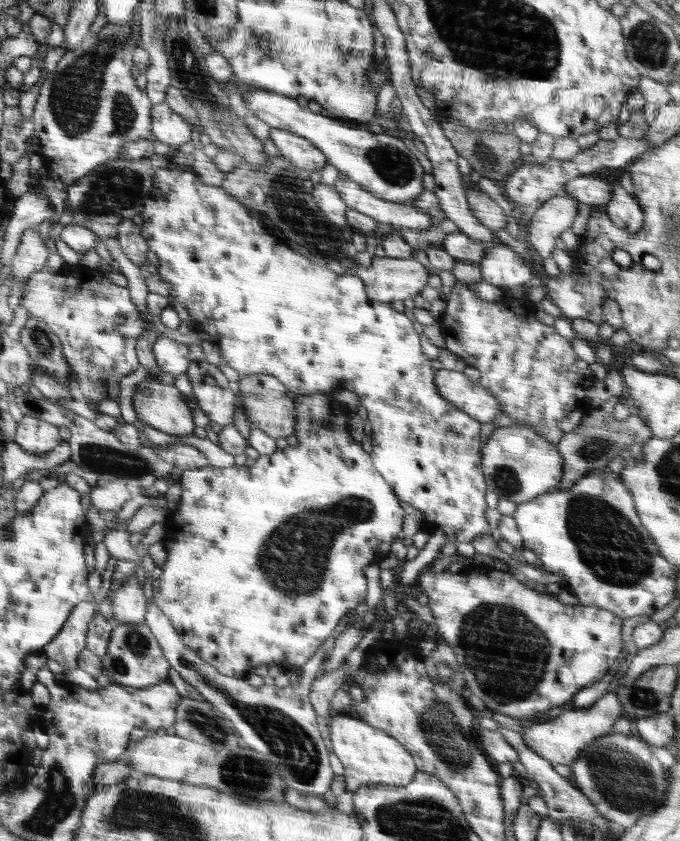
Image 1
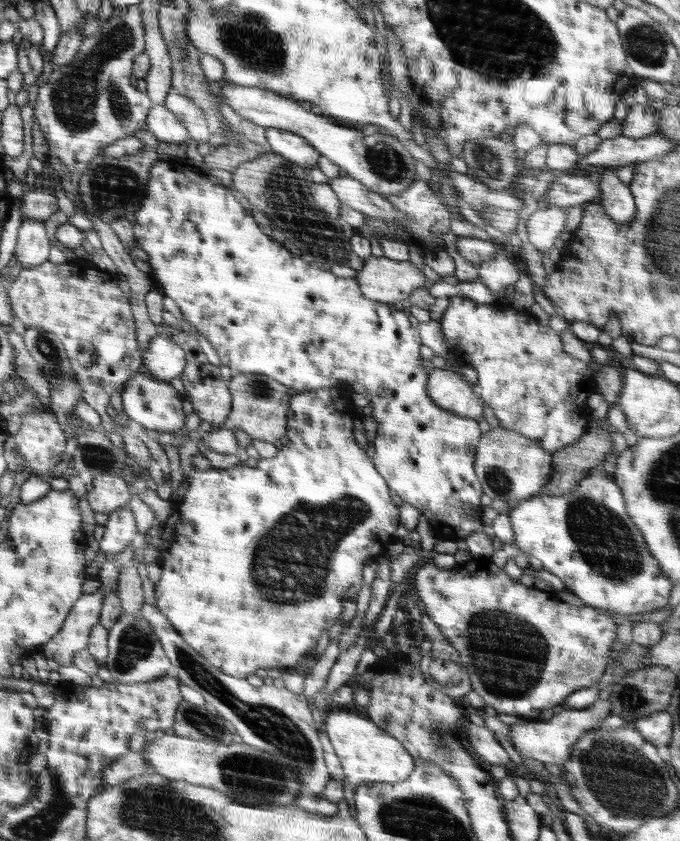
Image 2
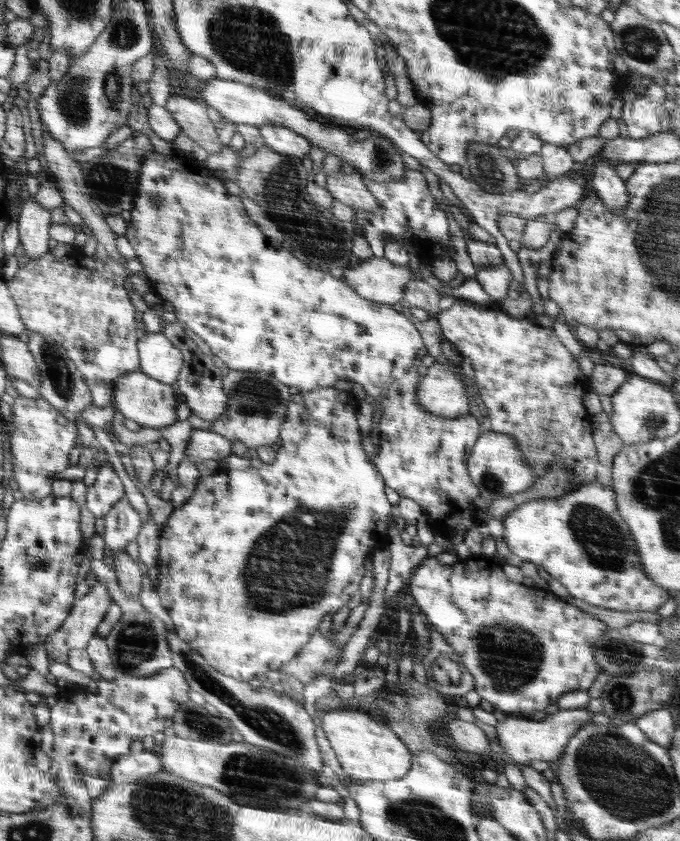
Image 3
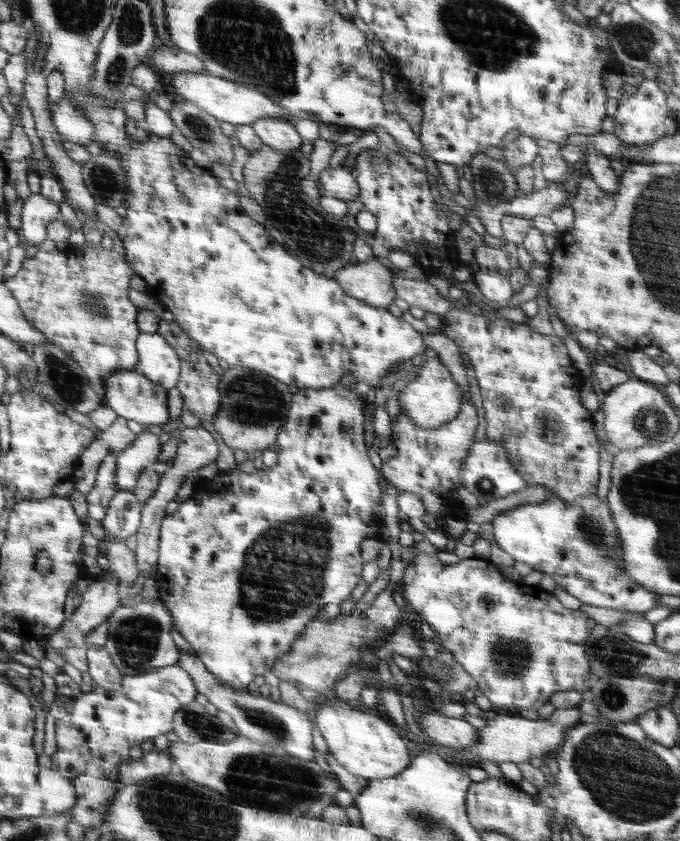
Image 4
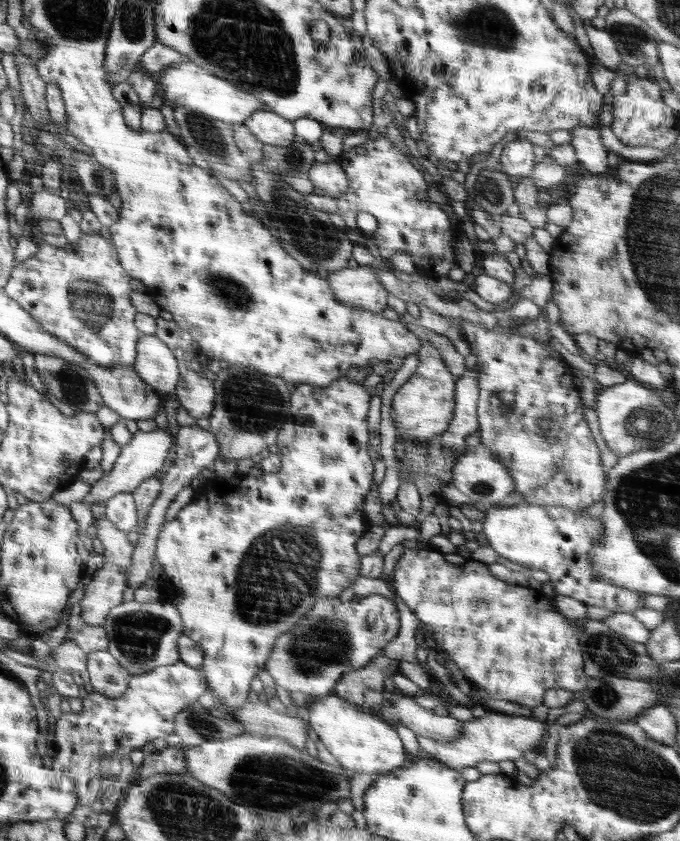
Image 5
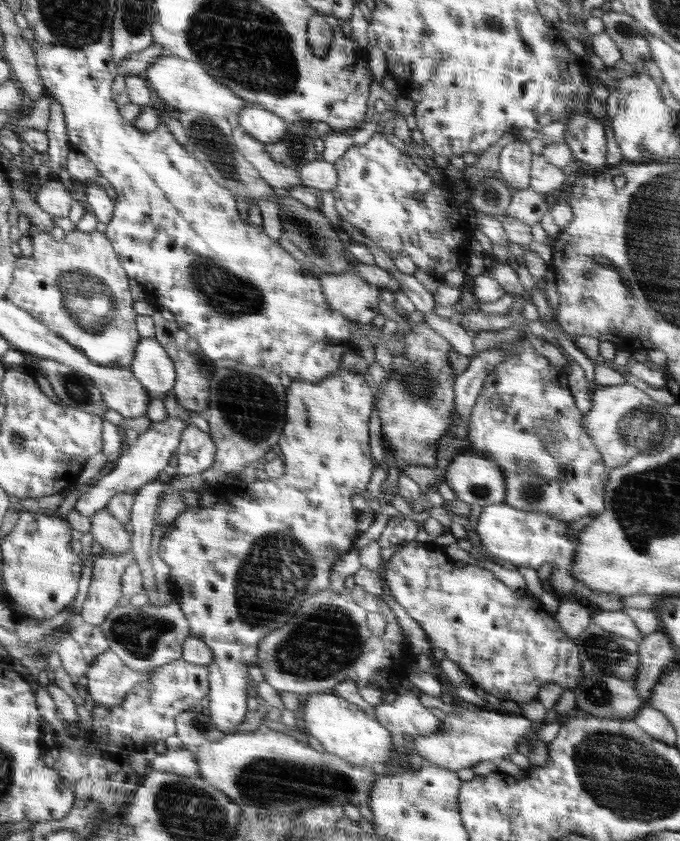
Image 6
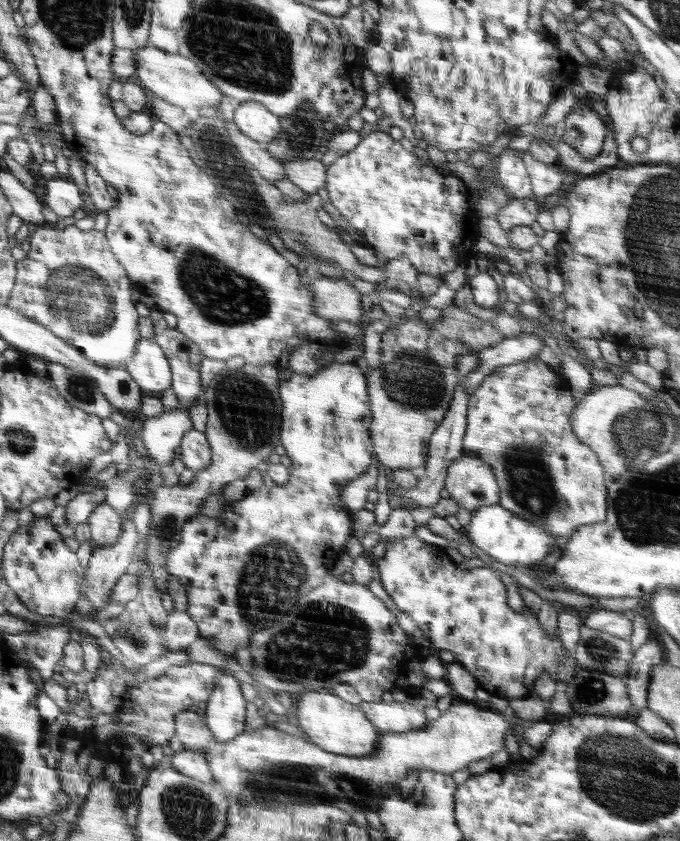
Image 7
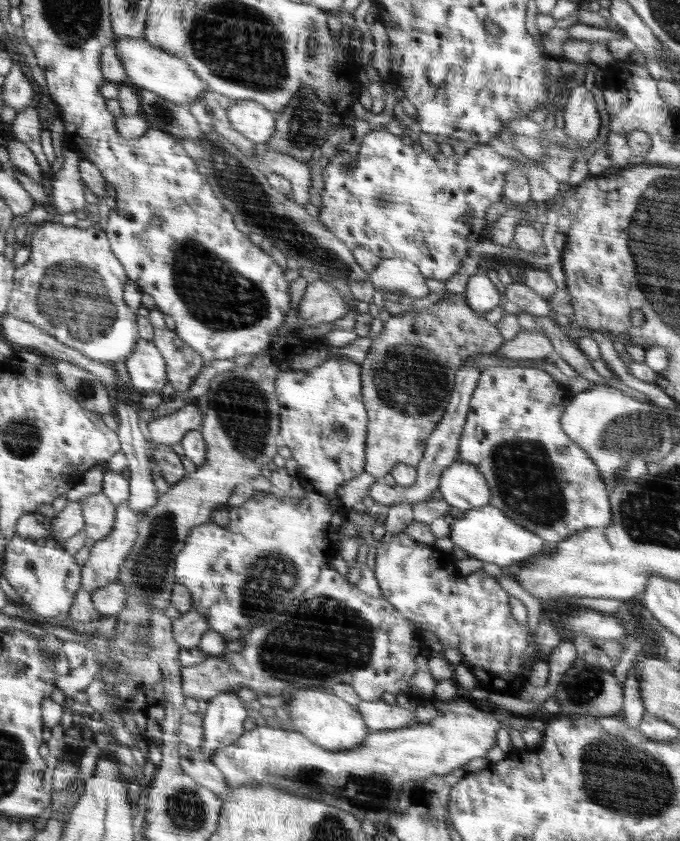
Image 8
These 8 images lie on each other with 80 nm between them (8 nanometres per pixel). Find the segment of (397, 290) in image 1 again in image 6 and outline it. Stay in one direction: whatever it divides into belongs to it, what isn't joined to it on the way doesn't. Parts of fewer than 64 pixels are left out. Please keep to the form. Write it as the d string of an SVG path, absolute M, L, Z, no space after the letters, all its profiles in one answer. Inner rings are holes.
M344 271L342 274L317 276L330 308L342 315L368 325L378 315L378 286L366 282L358 273Z

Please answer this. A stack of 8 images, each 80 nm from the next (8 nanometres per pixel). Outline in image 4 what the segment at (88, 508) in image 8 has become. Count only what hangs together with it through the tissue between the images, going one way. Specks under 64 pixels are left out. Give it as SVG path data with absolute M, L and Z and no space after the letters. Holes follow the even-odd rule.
M106 536L104 542L107 545L105 557L110 563L108 571L113 572L119 578L120 585L125 591L132 587L139 575L135 553L128 549L123 540L112 540Z

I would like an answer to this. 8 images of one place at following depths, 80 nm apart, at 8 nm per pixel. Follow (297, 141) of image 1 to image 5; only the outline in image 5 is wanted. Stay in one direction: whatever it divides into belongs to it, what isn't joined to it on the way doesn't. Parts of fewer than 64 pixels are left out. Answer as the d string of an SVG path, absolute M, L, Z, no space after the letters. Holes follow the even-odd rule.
M266 109L254 112L243 122L243 125L248 127L248 130L264 144L288 147L296 140L293 121L286 120Z

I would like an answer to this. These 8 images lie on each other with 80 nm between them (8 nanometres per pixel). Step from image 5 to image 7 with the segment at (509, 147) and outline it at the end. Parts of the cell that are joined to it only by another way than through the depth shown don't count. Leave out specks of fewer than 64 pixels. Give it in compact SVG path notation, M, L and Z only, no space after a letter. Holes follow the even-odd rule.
M504 149L499 155L499 167L496 170L498 184L506 190L512 200L533 196L530 176L520 153L514 149Z

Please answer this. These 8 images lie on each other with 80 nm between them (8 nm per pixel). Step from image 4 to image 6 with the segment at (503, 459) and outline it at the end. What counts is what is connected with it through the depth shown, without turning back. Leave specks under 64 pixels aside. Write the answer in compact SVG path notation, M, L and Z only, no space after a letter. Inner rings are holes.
M463 450L450 462L445 482L456 493L458 499L472 506L474 514L482 512L484 507L503 502L506 494L506 485L500 467L484 456Z

